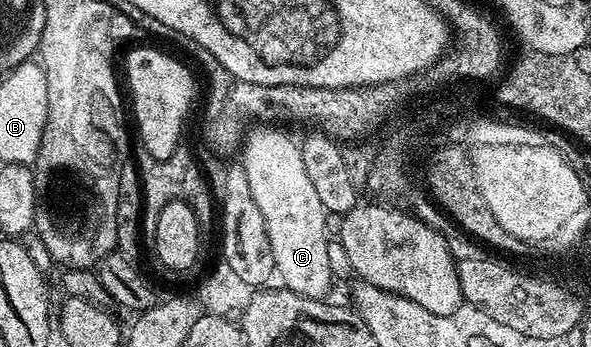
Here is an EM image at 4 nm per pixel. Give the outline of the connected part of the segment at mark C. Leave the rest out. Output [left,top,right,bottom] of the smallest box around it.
[241,127,333,300]

